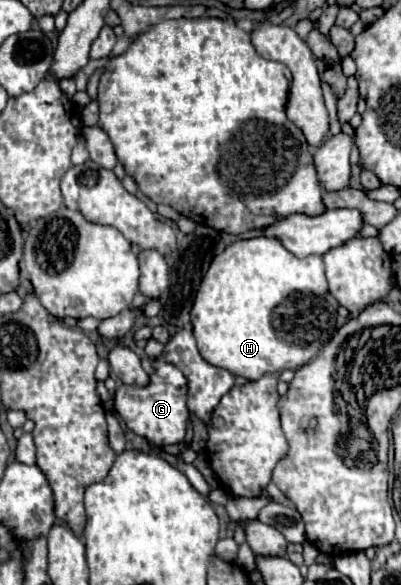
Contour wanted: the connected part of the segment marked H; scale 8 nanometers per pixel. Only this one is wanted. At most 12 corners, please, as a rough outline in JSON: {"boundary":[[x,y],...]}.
{"boundary":[[276,238],[212,260],[190,320],[208,364],[296,370],[336,330],[322,256]]}

